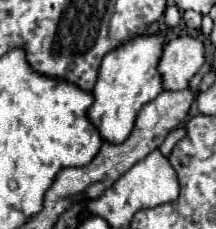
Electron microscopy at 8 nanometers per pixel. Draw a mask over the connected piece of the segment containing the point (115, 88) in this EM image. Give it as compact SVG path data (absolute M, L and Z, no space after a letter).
M155 33L139 35L129 43L121 45L119 49L113 49L111 53L107 53L107 57L103 57L99 77L93 87L93 105L87 109L87 117L91 125L99 131L103 141L113 145L123 143L129 137L141 107L163 91L161 79L157 73L161 47L163 47L161 35L155 35Z

